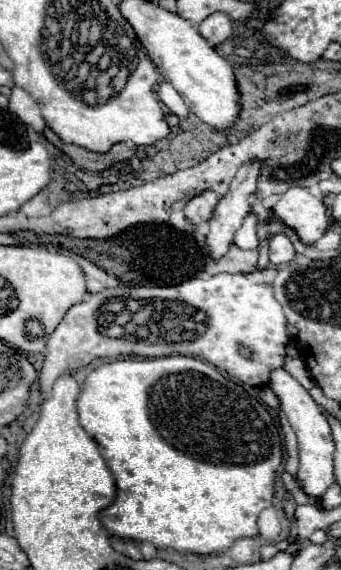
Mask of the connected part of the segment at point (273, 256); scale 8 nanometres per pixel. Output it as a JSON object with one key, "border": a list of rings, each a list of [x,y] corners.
{"border":[[[286,235],[272,237],[272,241],[270,241],[270,263],[276,269],[280,269],[282,265],[292,263],[294,257],[296,257],[294,247],[292,247],[292,243],[290,243],[290,239]]]}

